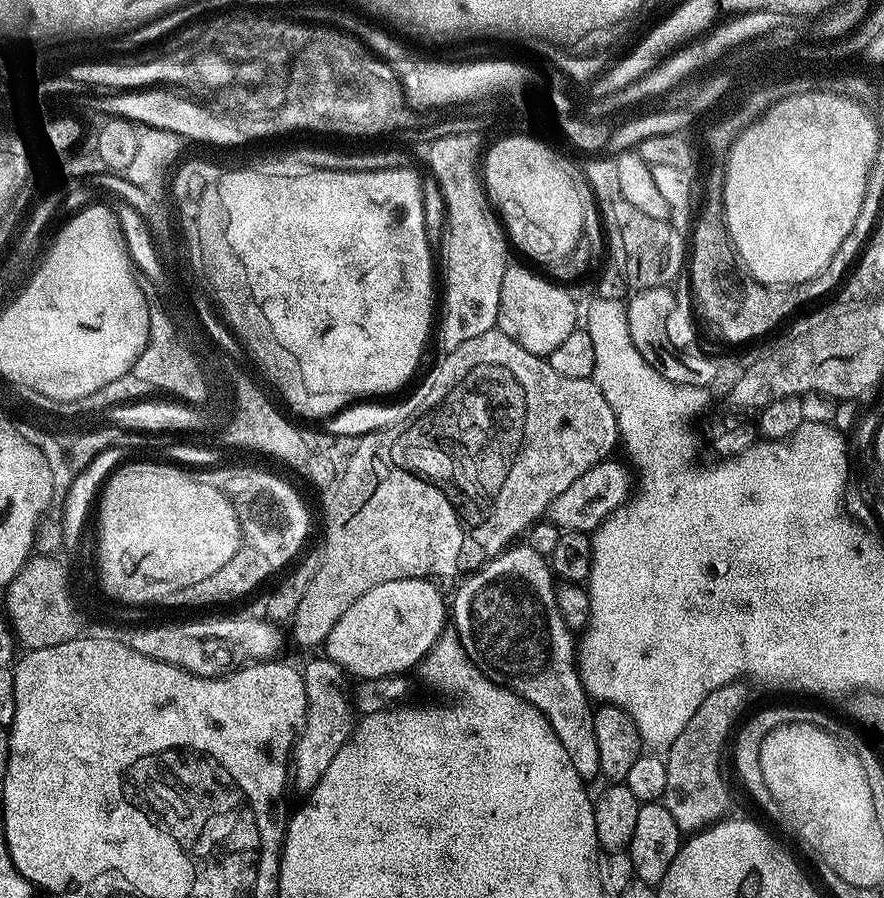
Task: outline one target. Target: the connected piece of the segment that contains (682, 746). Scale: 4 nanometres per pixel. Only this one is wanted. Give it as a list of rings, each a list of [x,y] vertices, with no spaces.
[[[739,685],[723,691],[714,690],[702,706],[694,710],[694,718],[686,722],[686,730],[682,730],[666,749],[666,790],[662,802],[670,814],[674,814],[674,822],[678,822],[681,833],[694,834],[727,813],[724,811],[728,808],[728,788],[720,777],[720,751],[724,743],[726,748],[738,721],[749,707],[744,697],[745,688]]]

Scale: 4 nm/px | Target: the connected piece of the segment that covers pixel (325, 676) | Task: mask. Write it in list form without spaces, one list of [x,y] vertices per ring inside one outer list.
[[[327,658],[312,660],[308,665],[303,665],[302,675],[308,699],[308,717],[304,720],[304,731],[300,733],[294,745],[294,788],[297,788],[301,794],[307,794],[320,781],[322,774],[326,774],[326,766],[334,762],[334,754],[338,754],[338,750],[342,750],[344,743],[351,738],[352,731],[356,729],[358,723],[358,708],[350,692],[348,694],[340,685],[346,679],[344,669],[333,660]]]

